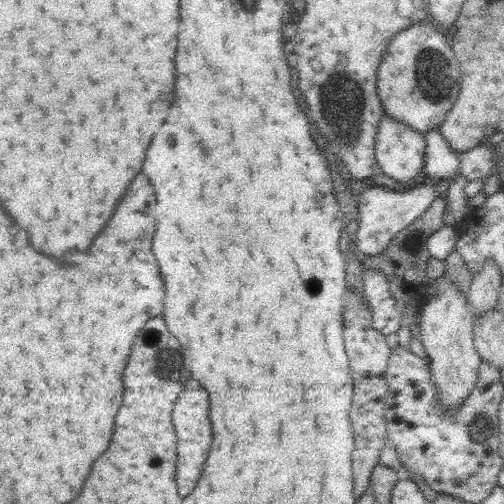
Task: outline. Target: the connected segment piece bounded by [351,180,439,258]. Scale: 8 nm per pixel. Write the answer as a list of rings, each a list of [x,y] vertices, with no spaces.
[[[425,180],[409,190],[405,188],[405,192],[393,192],[393,190],[387,190],[381,186],[379,188],[369,186],[367,190],[363,190],[355,210],[351,210],[357,218],[357,236],[353,240],[353,254],[359,258],[365,258],[365,256],[379,256],[381,252],[385,252],[389,240],[397,232],[407,228],[415,218],[419,218],[431,206],[435,196],[439,196],[439,194],[435,192],[433,180]]]

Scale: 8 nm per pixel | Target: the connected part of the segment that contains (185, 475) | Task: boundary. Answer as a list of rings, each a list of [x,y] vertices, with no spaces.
[[[187,380],[183,384],[183,390],[179,392],[175,404],[173,404],[173,412],[171,412],[171,422],[175,428],[175,438],[177,438],[177,462],[175,462],[175,482],[177,482],[177,492],[181,498],[185,498],[203,468],[203,460],[207,456],[209,450],[209,442],[211,442],[211,422],[207,418],[207,394],[205,390],[195,382],[195,380]]]

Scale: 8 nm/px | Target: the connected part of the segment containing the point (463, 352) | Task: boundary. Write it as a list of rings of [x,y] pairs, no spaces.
[[[447,276],[439,278],[437,282],[437,292],[421,308],[421,320],[417,324],[417,330],[429,360],[431,380],[435,382],[439,406],[443,406],[447,412],[457,412],[459,406],[469,398],[469,392],[475,388],[483,360],[473,344],[475,316],[471,304],[467,302],[467,296],[463,296],[459,292],[459,286],[455,286],[455,282],[451,282],[451,278]]]

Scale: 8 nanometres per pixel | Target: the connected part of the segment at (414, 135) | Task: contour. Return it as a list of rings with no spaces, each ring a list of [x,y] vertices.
[[[383,114],[375,134],[373,150],[381,174],[407,184],[423,168],[425,138],[407,124]]]

